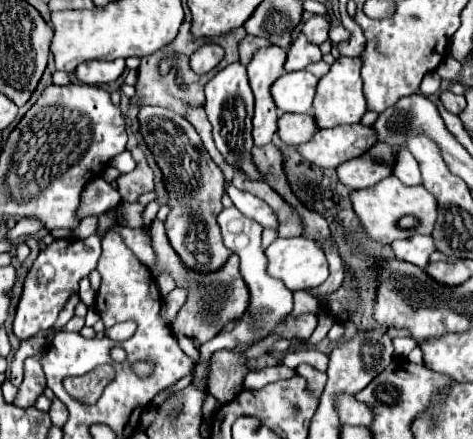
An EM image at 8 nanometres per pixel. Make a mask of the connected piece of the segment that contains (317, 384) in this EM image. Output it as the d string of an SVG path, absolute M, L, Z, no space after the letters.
M304 363L304 365L298 365L298 367L296 367L296 373L308 379L310 391L314 391L316 395L322 393L322 389L324 389L324 385L326 385L326 373L320 373L318 369L314 369L312 365L306 365L306 363Z

